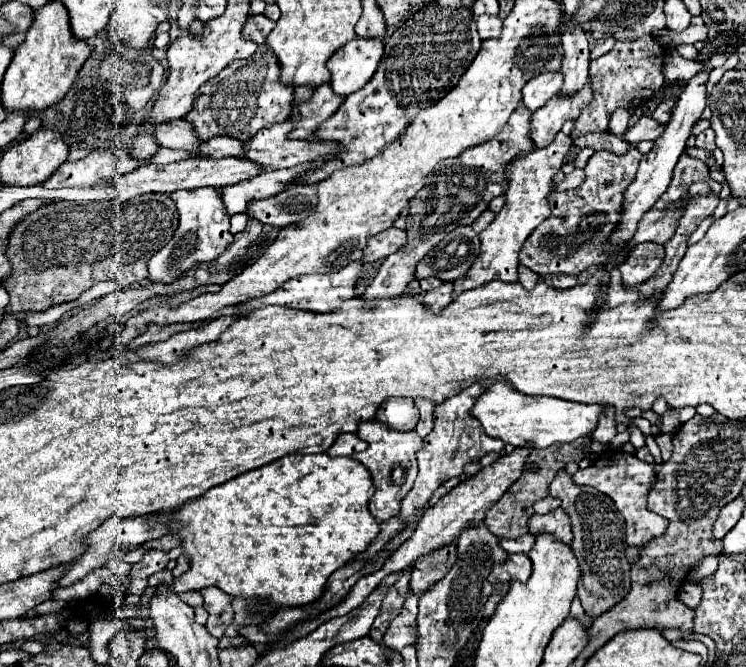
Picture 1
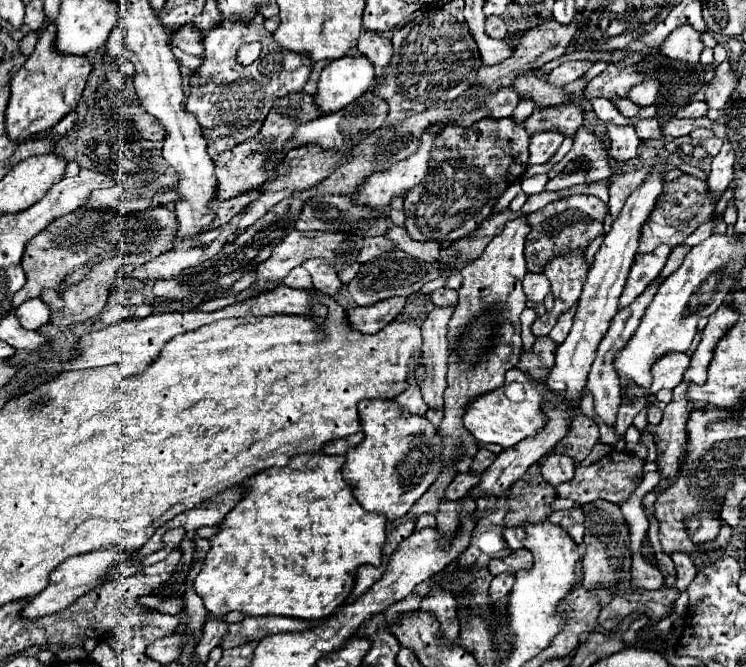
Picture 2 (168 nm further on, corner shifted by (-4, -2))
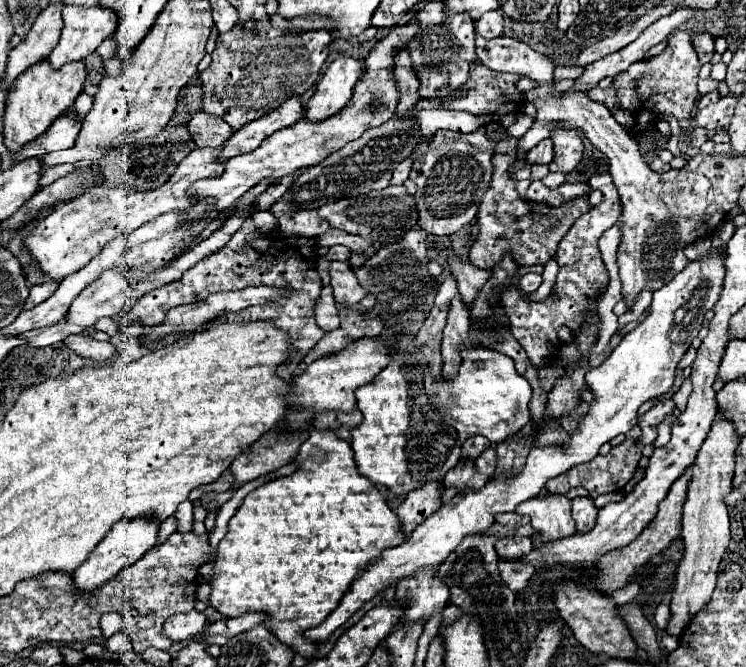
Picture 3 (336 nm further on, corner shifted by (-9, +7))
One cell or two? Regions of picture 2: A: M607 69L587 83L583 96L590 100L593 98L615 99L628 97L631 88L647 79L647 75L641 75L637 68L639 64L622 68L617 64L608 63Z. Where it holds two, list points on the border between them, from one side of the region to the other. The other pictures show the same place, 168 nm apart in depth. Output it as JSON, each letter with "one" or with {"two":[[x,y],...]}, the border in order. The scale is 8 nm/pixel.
{"A":"one"}

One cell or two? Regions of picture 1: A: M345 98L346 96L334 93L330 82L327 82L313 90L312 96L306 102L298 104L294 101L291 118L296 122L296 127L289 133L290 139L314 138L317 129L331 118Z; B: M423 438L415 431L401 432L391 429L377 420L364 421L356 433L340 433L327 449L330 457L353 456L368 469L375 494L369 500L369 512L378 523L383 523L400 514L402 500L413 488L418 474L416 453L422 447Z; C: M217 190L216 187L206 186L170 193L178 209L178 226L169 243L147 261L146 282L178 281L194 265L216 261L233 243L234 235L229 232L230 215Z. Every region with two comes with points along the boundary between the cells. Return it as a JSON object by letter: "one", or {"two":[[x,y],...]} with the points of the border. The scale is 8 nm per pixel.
{"A":"one","B":{"two":[[355,434],[365,443],[365,447],[352,455]]},"C":"one"}

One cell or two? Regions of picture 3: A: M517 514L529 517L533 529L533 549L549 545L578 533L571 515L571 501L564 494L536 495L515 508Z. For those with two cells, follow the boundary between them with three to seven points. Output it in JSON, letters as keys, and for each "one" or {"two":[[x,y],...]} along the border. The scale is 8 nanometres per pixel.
{"A":"one"}

